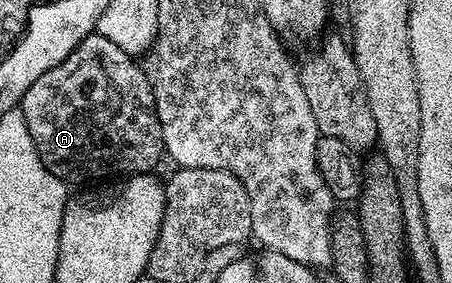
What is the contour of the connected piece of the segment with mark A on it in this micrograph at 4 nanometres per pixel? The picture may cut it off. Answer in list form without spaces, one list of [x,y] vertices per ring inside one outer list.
[[[95,31],[88,34],[66,59],[56,63],[56,67],[44,71],[44,75],[40,75],[40,79],[36,79],[36,83],[32,83],[32,87],[28,87],[28,91],[24,91],[20,102],[24,123],[28,123],[30,137],[34,140],[34,146],[44,163],[44,167],[48,171],[52,171],[52,175],[56,175],[61,181],[73,183],[73,181],[82,181],[85,177],[106,179],[109,178],[106,177],[109,173],[122,173],[118,175],[150,173],[153,170],[153,165],[158,161],[158,156],[160,158],[163,156],[162,132],[160,131],[158,116],[154,110],[154,87],[148,73],[145,73],[134,61],[137,60],[131,54],[120,51],[120,47],[116,47],[116,43],[112,43],[112,39],[104,39],[104,35],[100,31]]]

